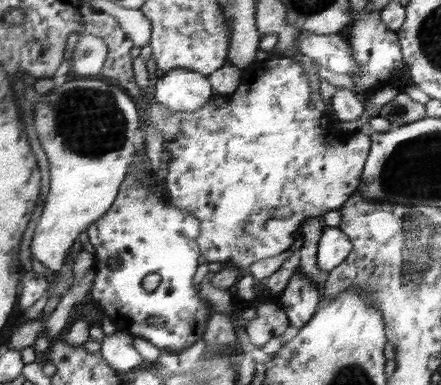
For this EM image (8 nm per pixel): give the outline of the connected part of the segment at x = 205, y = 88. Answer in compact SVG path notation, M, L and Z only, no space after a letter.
M175 69L160 74L156 100L177 112L203 109L215 95L209 75L198 70Z

